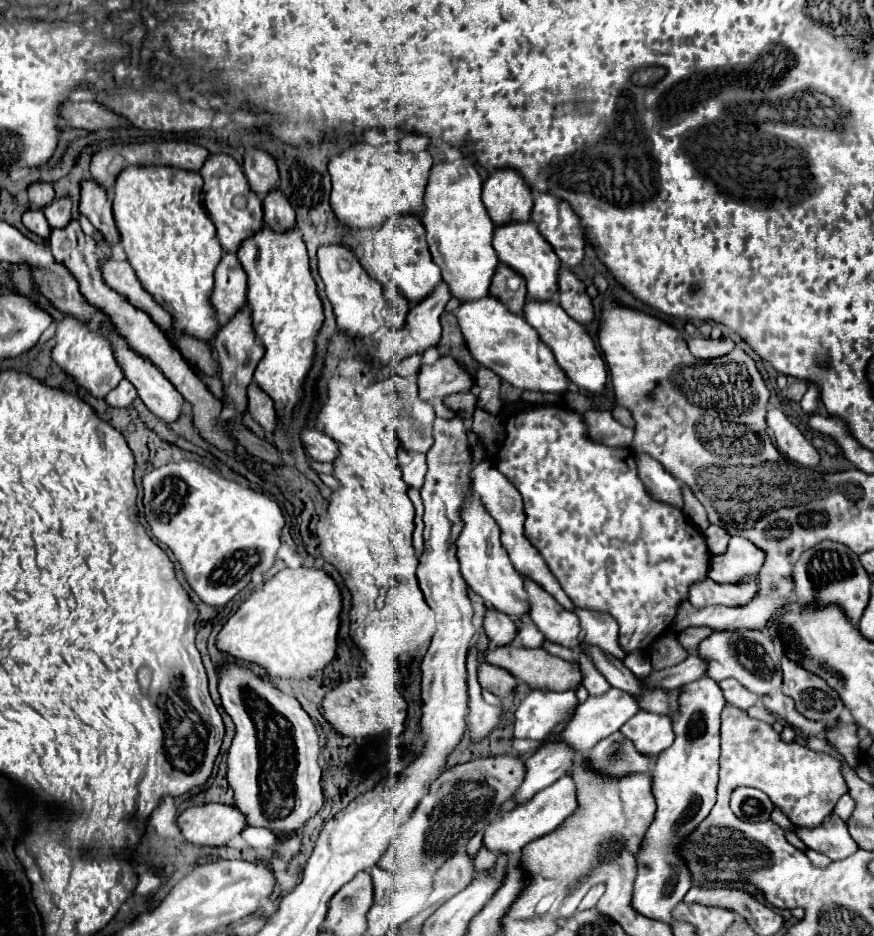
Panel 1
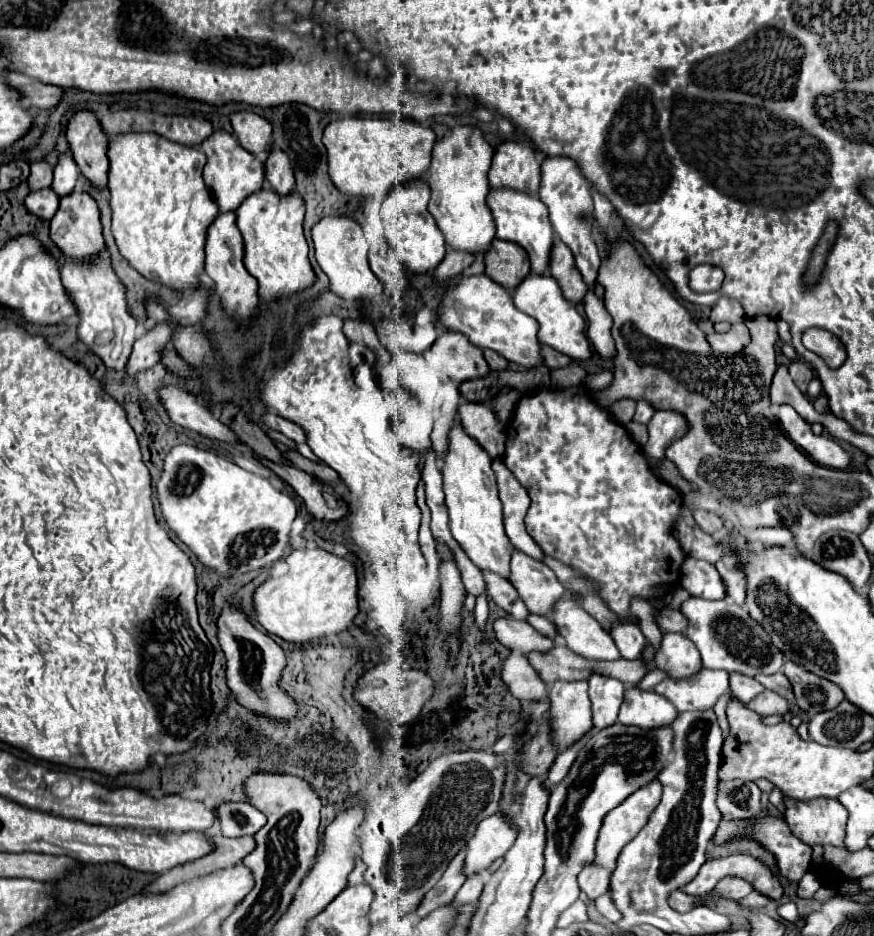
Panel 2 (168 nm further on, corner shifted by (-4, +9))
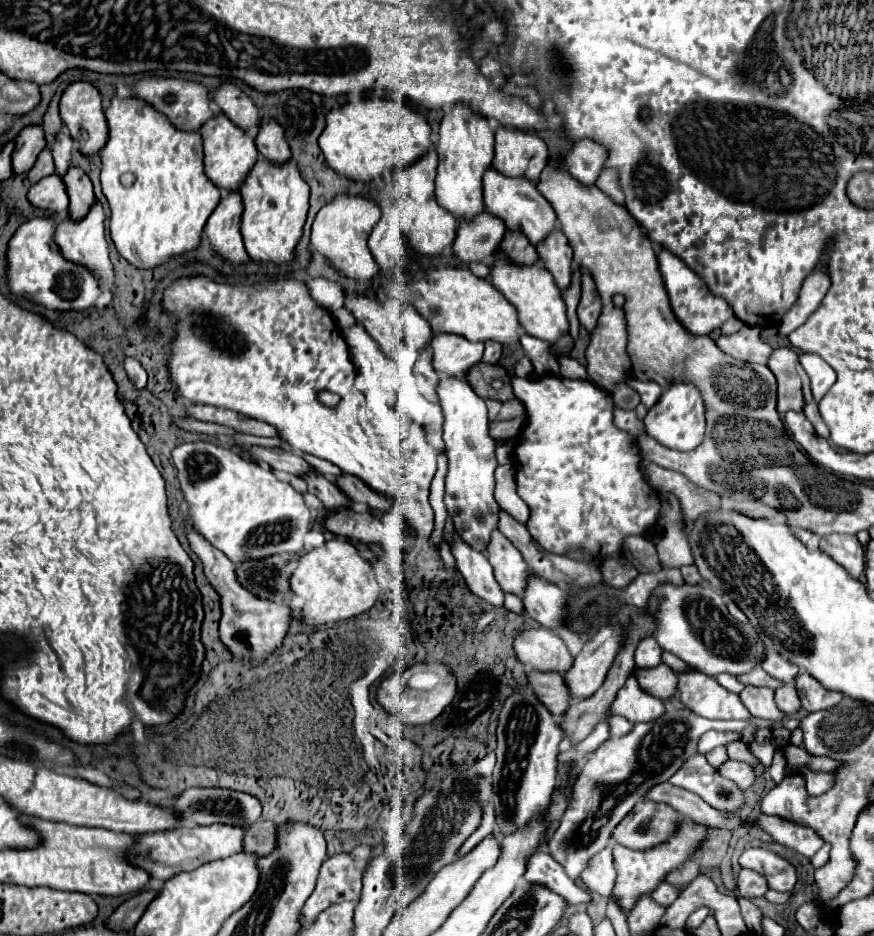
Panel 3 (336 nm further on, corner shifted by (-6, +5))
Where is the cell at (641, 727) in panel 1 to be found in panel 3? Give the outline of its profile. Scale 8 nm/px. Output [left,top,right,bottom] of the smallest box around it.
[612,676,664,724]

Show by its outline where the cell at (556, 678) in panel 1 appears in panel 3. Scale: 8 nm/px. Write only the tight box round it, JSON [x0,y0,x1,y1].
[636,664,678,702]

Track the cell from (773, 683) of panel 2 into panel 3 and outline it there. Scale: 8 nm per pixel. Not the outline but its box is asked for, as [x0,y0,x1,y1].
[738,668,776,686]

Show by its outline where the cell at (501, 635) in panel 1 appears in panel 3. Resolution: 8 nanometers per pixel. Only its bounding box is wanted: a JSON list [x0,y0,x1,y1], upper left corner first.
[514,628,574,672]

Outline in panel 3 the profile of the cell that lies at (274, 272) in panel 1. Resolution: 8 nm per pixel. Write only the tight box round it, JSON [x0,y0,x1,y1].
[242,158,310,262]

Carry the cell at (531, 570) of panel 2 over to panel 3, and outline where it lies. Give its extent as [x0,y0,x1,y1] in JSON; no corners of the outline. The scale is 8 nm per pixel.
[488,530,530,596]

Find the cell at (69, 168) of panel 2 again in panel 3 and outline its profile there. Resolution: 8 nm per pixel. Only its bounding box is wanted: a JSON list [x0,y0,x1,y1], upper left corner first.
[52,128,72,176]

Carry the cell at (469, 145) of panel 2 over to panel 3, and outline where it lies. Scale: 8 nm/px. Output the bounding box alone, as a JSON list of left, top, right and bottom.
[436,104,494,218]

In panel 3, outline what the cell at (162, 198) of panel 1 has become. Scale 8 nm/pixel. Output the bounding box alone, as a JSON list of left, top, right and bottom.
[100,96,222,268]

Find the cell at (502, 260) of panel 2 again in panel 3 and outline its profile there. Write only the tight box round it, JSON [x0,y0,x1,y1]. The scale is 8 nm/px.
[500,230,538,264]

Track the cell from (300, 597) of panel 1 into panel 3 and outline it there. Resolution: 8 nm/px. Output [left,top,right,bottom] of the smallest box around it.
[290,538,380,628]

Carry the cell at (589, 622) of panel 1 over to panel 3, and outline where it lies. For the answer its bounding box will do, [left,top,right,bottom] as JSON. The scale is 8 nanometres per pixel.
[636,638,662,668]

